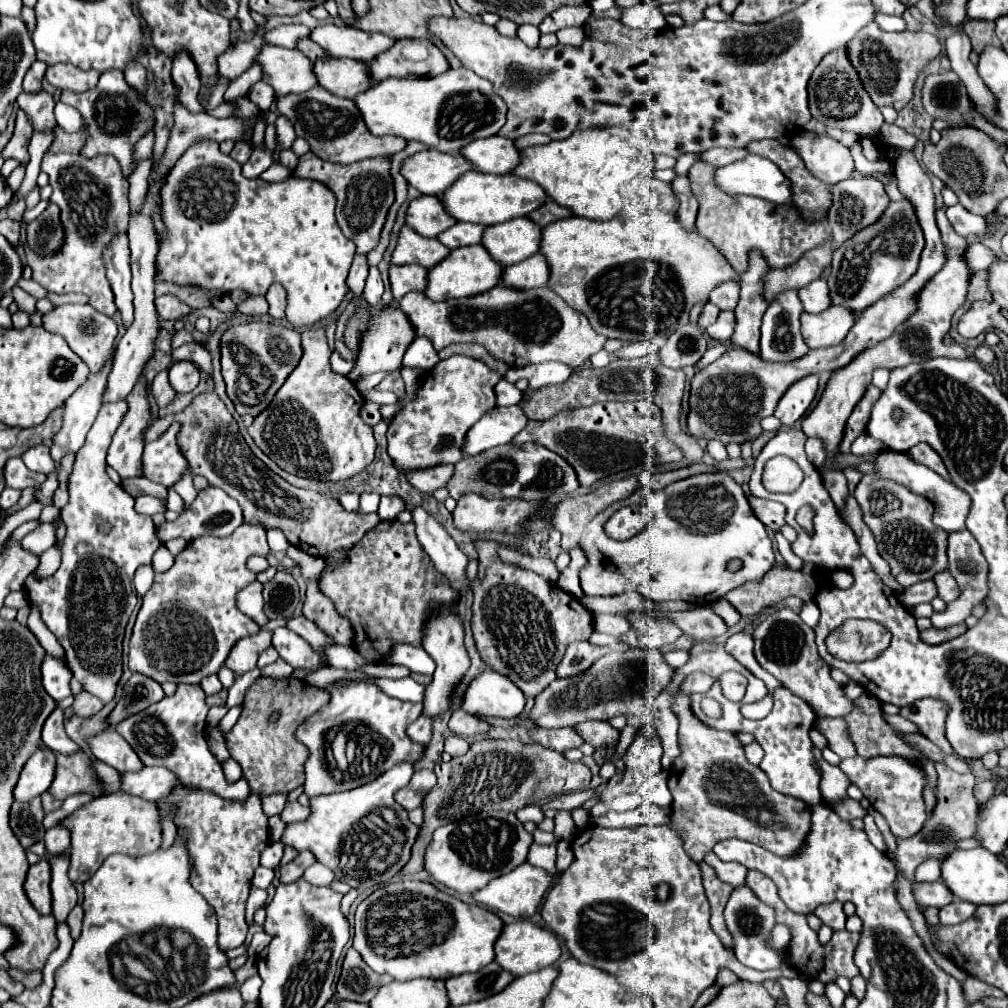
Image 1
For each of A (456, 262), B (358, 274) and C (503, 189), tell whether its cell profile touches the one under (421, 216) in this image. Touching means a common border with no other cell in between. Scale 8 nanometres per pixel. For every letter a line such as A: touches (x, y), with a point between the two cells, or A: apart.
A: apart
B: apart
C: touches (447, 210)

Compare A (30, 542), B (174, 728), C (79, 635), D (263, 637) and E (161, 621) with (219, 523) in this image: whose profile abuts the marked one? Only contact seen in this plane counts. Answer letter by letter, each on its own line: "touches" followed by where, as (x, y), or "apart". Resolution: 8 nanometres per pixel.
A: apart
B: apart
C: touches (157, 536)
D: apart
E: touches (217, 536)

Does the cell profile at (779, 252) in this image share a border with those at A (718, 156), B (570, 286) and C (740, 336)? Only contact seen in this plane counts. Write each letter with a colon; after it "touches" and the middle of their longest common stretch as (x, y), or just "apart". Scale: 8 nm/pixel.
A: touches (710, 163)
B: touches (714, 245)
C: touches (748, 260)

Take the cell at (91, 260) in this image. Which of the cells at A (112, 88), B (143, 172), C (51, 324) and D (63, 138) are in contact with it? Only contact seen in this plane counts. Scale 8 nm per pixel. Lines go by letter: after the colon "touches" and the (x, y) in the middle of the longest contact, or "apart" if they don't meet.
A: touches (105, 154)
B: touches (128, 195)
C: touches (99, 310)
D: touches (63, 152)

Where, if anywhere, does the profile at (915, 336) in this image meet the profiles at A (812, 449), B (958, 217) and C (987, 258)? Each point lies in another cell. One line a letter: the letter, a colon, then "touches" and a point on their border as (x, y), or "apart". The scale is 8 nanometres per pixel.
A: touches (821, 442)
B: touches (952, 226)
C: touches (966, 259)

